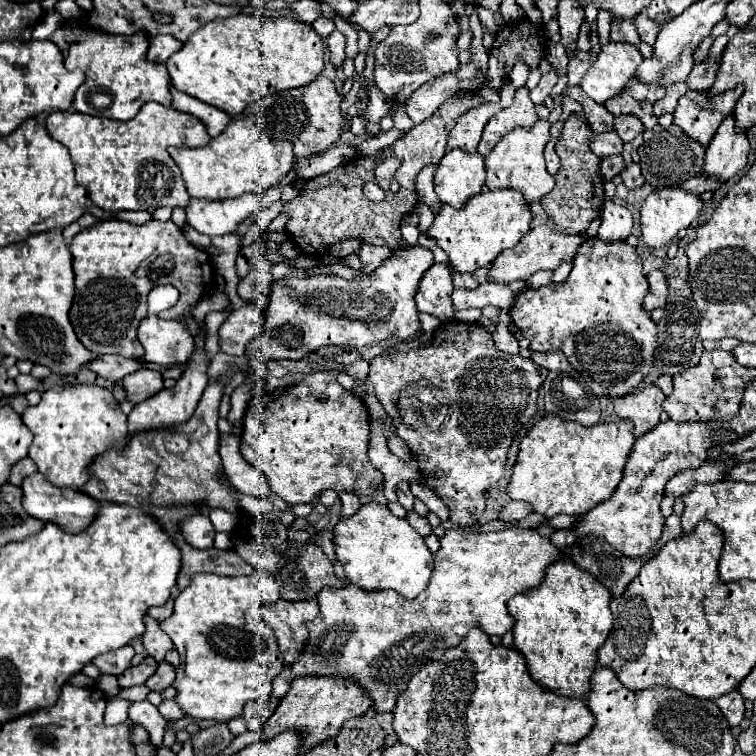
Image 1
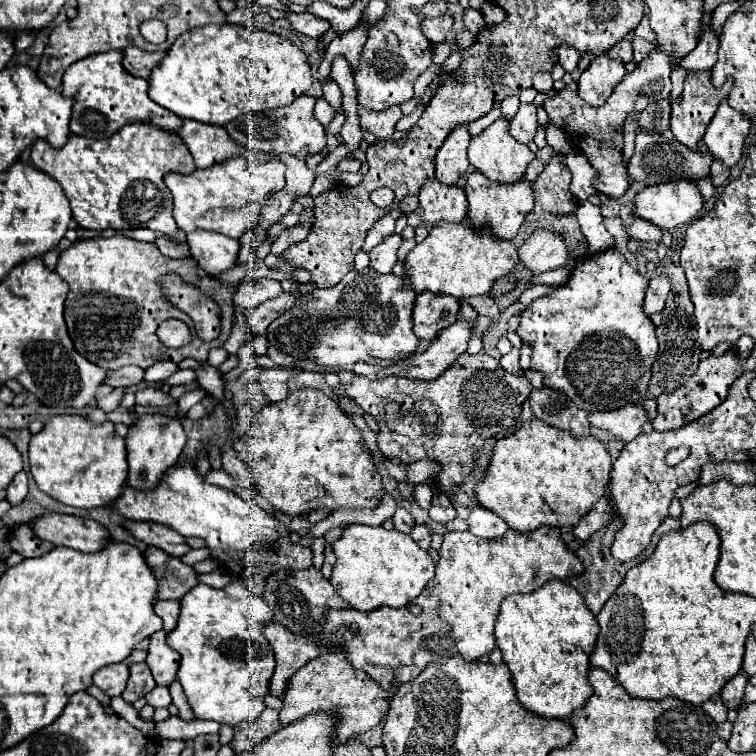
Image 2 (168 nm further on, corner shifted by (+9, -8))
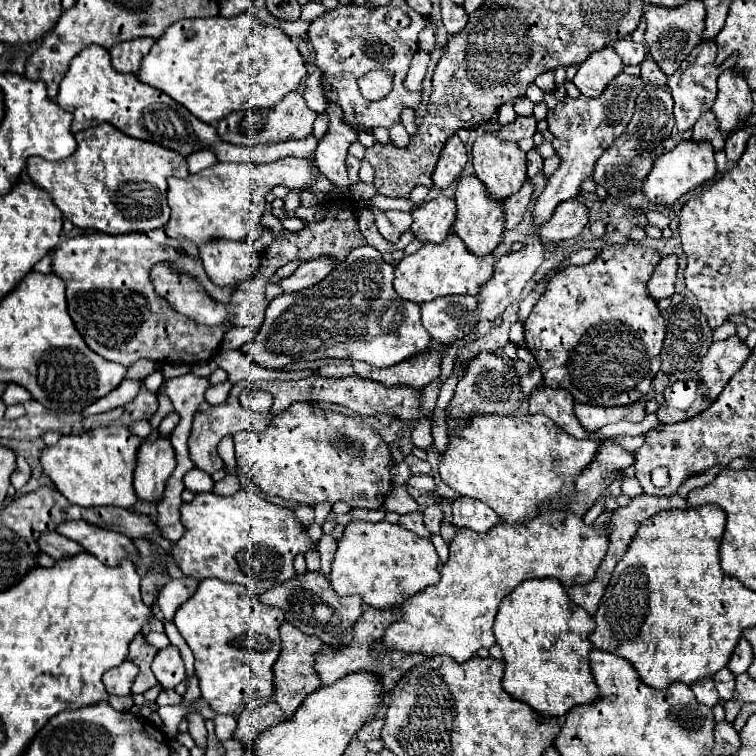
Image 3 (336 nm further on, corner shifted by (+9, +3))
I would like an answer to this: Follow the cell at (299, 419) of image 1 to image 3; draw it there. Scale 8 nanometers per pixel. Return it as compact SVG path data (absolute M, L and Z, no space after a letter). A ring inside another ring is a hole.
M295 402L285 412L273 416L269 426L263 432L239 432L233 436L235 460L241 472L265 494L293 500L299 504L335 504L339 500L347 502L353 508L377 510L383 506L385 496L393 490L391 486L391 468L393 458L383 444L383 438L361 418L349 418L329 410L321 410L317 404Z

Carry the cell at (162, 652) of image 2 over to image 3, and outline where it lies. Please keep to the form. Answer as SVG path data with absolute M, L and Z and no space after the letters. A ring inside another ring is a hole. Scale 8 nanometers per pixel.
M167 646L157 652L153 660L153 674L163 688L175 688L185 680L185 666L175 646Z

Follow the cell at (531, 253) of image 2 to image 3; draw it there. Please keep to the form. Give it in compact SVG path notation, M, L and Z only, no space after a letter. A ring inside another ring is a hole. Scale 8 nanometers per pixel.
M567 200L559 204L551 220L541 228L541 238L549 242L561 242L577 238L589 224L589 208L579 200Z

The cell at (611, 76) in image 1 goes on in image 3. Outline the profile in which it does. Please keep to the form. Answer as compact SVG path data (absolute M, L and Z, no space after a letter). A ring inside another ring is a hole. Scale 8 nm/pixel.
M607 46L599 52L593 52L579 66L573 84L581 90L583 96L597 98L621 70L623 70L623 62L619 60L619 54L611 46Z

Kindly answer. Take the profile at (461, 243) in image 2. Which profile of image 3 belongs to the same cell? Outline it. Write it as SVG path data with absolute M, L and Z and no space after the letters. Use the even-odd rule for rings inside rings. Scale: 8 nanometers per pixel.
M449 234L443 244L423 244L415 254L405 256L395 268L395 292L409 302L423 304L443 296L479 294L479 288L493 276L493 256L477 258L463 246L455 234Z

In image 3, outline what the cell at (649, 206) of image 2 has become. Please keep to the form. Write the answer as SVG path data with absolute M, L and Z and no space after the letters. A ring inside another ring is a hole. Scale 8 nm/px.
M691 138L681 140L675 148L671 148L669 152L665 152L663 156L659 156L655 160L655 166L653 166L651 174L643 182L643 192L649 196L651 202L673 204L685 192L689 192L689 190L705 184L707 180L711 180L715 176L715 172L717 172L715 150L709 144L709 140L703 140L703 142L695 142Z

